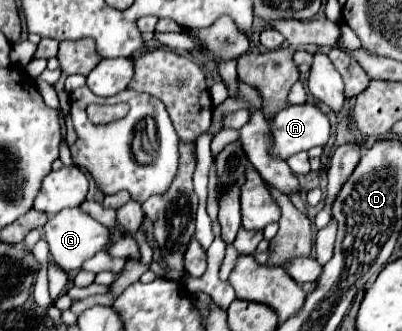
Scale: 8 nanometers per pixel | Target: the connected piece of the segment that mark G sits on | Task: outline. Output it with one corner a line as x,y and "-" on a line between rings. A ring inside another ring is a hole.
72,208
72,210
62,210
56,216
52,216
46,226
44,226
44,238
48,242
50,254
54,258
54,262
66,270
80,270
80,266
84,264
84,260
92,258
96,252
100,252
102,248
108,246
110,240
110,230
106,226
102,226
100,222
96,222
94,218
90,218
88,214
84,214
80,208

